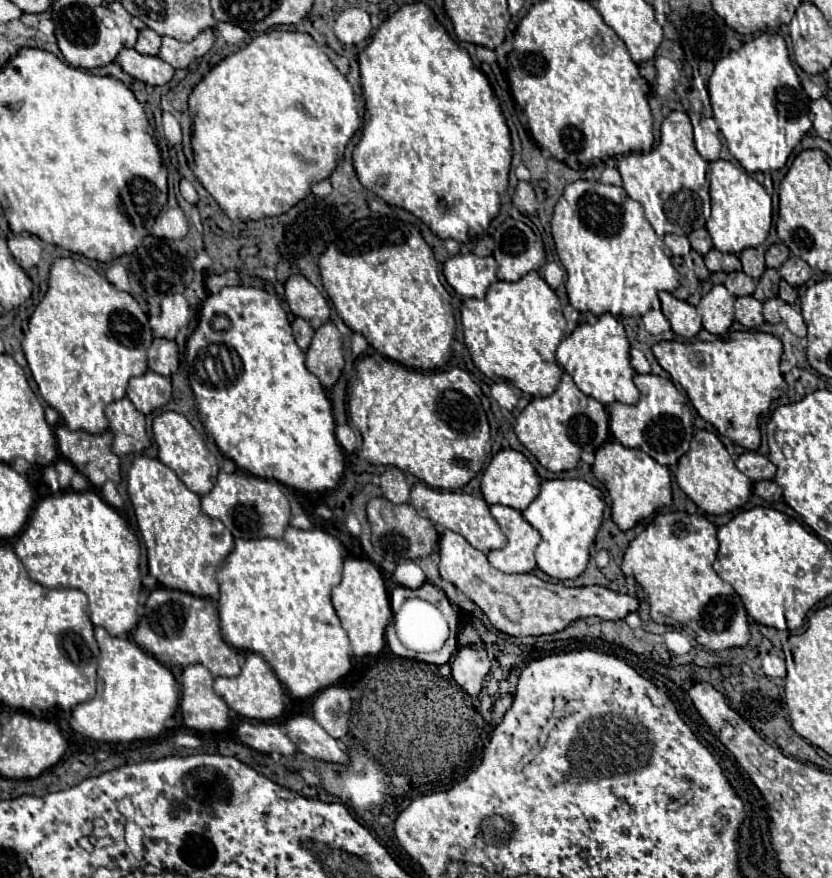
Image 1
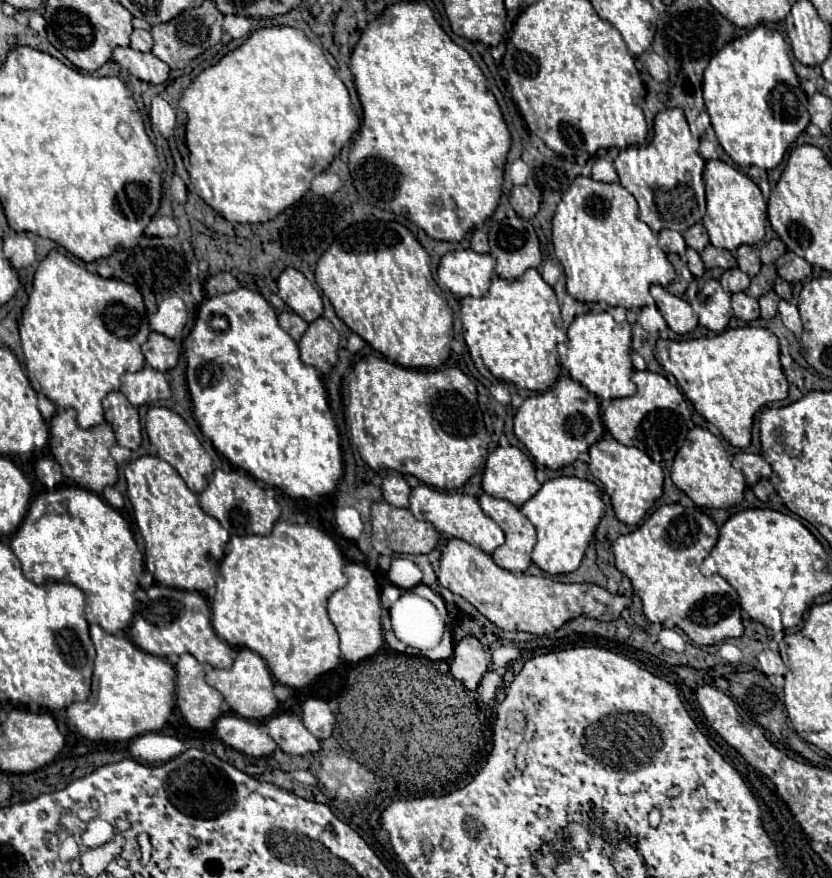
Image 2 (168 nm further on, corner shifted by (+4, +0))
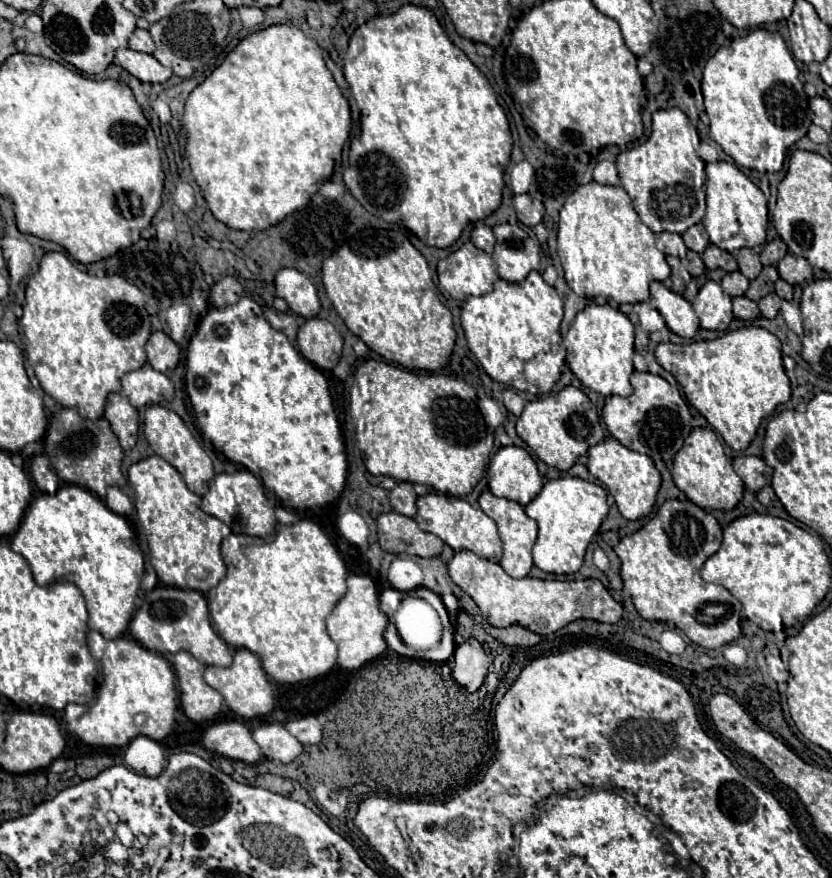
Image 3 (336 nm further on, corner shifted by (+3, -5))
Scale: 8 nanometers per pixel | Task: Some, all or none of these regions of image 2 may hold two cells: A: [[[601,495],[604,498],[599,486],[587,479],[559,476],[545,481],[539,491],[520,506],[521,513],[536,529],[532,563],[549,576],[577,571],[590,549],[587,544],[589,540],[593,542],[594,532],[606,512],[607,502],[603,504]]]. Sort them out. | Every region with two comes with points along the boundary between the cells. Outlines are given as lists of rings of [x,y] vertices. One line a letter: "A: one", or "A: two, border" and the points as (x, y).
A: one

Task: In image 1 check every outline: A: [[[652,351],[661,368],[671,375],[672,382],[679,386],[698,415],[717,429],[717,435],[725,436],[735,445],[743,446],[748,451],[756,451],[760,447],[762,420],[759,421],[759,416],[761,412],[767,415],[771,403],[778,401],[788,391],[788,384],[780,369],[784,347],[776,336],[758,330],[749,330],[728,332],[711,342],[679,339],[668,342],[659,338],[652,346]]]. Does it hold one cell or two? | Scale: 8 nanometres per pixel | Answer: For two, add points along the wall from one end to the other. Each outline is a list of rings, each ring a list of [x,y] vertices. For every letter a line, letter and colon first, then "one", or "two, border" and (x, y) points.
A: one

